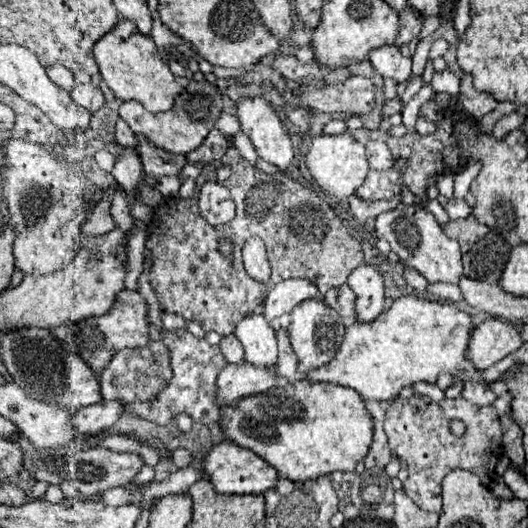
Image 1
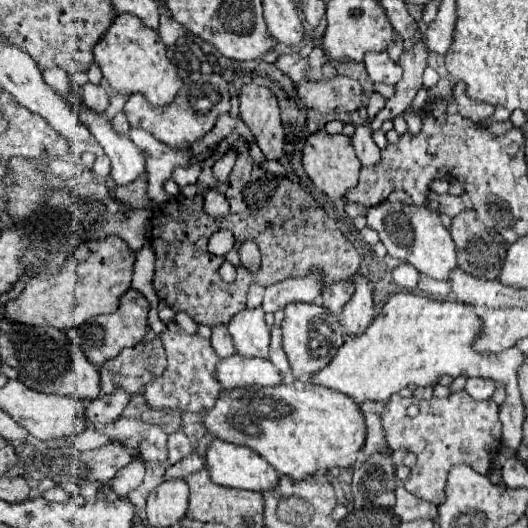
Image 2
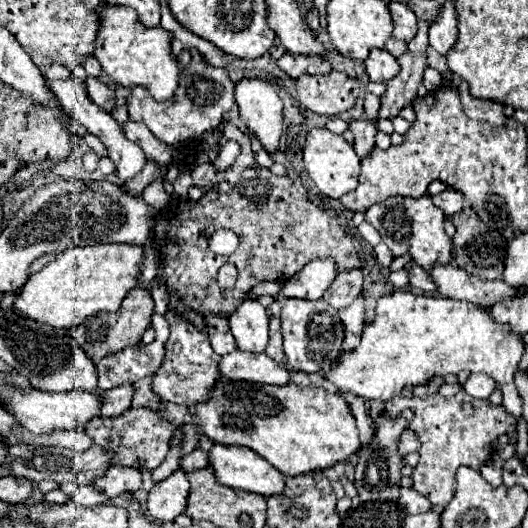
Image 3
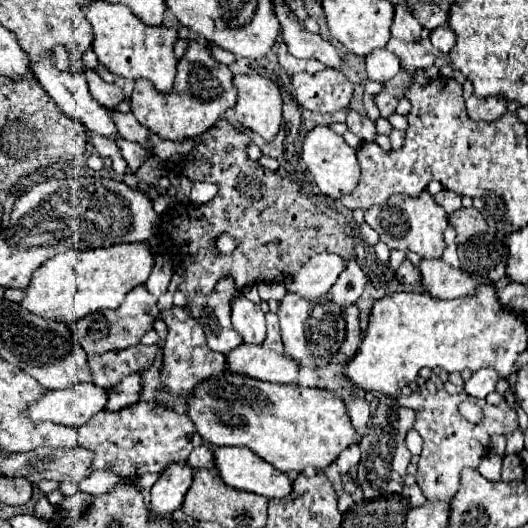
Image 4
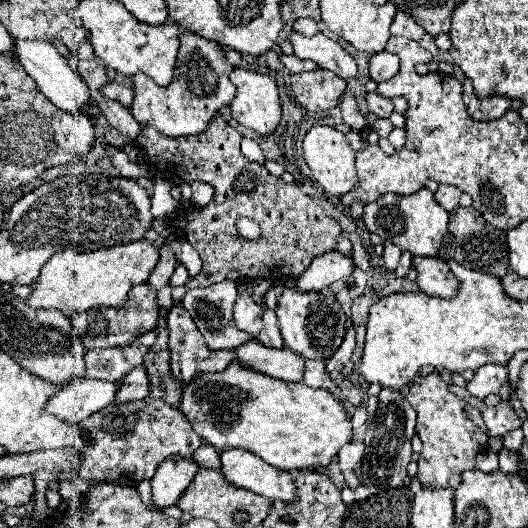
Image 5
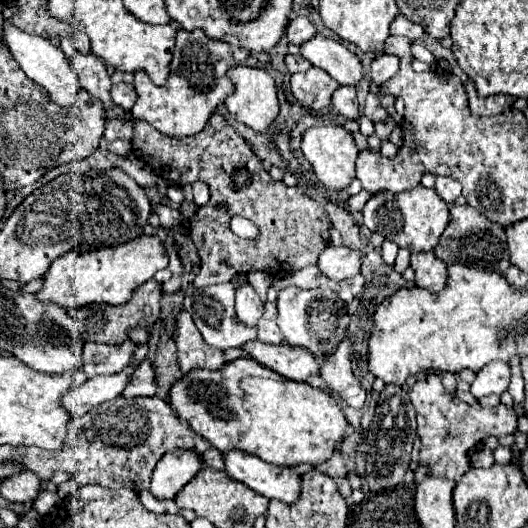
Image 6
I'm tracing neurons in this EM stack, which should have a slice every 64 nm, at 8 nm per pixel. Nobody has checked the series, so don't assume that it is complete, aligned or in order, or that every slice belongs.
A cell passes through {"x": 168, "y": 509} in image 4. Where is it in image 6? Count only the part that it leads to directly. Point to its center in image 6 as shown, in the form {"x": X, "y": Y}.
{"x": 179, "y": 467}

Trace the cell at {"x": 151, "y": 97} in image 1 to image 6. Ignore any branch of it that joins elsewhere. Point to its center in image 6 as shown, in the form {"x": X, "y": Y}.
{"x": 126, "y": 43}

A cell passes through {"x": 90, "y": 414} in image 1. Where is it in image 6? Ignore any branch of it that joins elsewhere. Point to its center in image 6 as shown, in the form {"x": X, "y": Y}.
{"x": 143, "y": 383}

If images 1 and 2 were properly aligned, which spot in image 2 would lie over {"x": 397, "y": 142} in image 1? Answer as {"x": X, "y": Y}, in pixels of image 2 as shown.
{"x": 390, "y": 145}

